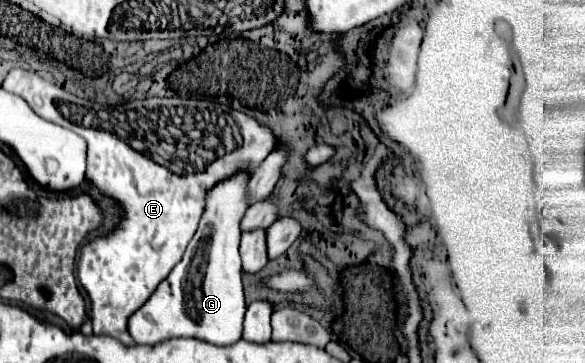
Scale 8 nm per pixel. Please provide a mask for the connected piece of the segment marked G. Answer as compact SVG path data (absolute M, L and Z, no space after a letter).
M237 170L207 190L205 212L183 260L159 284L151 300L131 316L129 332L139 344L159 344L171 338L199 338L211 344L235 344L243 336L245 294L241 280L241 220L249 210L251 172Z

